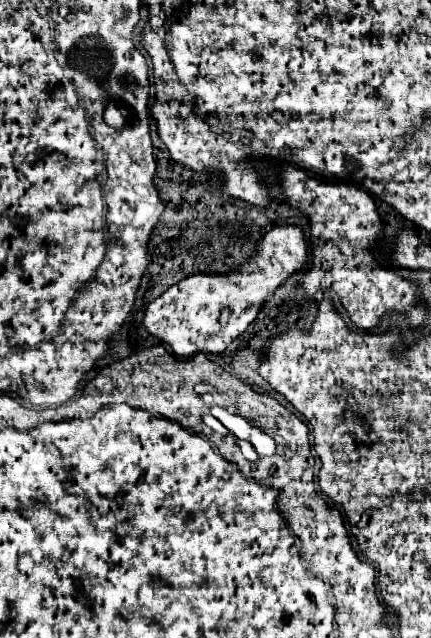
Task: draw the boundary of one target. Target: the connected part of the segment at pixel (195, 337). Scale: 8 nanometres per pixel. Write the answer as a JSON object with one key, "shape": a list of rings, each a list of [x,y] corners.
{"shape":[[[276,226],[258,242],[252,258],[238,270],[224,276],[194,274],[170,286],[148,304],[142,324],[148,334],[170,344],[172,352],[180,358],[190,358],[196,352],[220,354],[256,318],[266,294],[274,292],[290,274],[304,266],[306,256],[308,244],[302,230],[296,226]]]}

